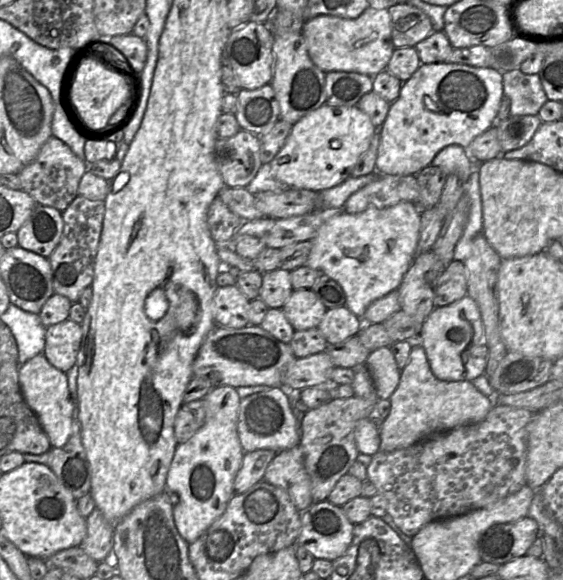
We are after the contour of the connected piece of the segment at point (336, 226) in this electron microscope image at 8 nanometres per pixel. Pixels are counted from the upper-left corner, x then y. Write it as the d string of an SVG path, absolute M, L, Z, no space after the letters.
M400 202L359 214L330 213L312 239L306 264L334 279L345 293L345 306L362 318L375 300L397 290L417 255L421 210L416 203Z

